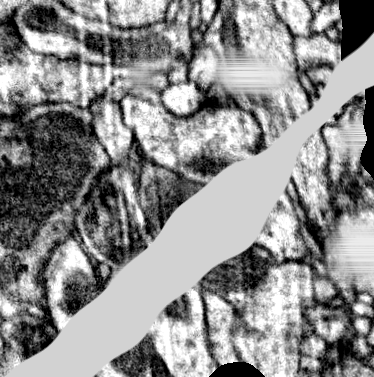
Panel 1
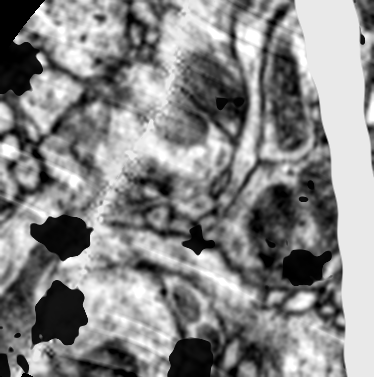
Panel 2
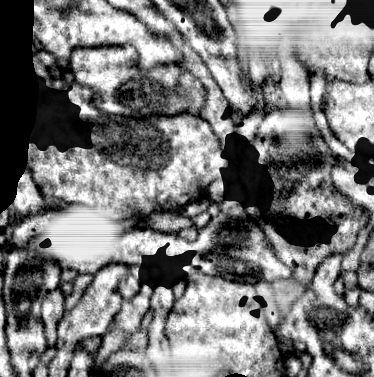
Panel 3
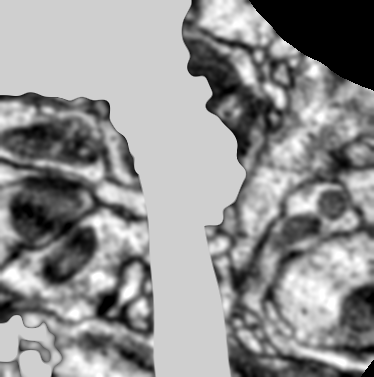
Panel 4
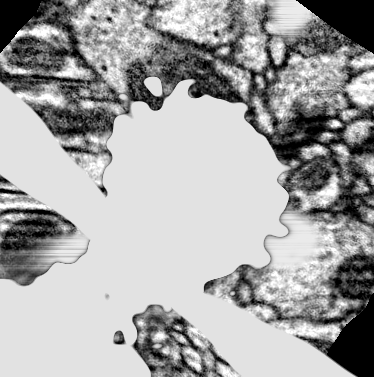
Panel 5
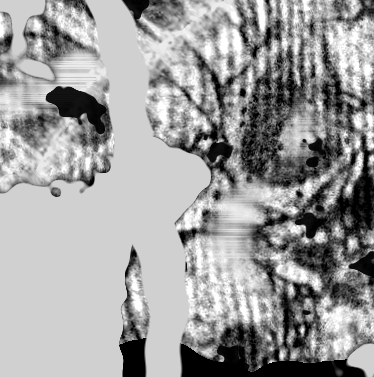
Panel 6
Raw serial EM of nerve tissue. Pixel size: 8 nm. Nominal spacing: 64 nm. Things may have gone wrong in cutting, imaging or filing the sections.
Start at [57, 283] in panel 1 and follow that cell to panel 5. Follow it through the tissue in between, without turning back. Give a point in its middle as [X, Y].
[38, 48]

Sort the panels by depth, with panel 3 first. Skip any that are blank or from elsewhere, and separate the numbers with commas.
3, 6, 5, 2, 4, 1

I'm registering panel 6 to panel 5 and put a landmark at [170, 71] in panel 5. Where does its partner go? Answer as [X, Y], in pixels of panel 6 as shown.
[312, 73]

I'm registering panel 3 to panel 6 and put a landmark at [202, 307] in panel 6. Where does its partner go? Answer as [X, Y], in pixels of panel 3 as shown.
[198, 349]

